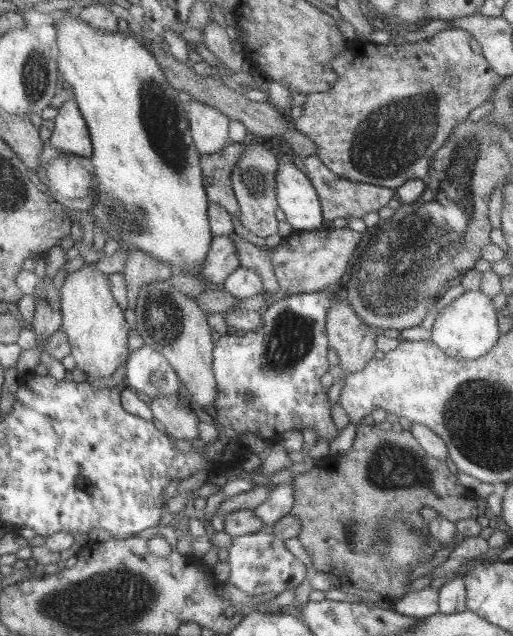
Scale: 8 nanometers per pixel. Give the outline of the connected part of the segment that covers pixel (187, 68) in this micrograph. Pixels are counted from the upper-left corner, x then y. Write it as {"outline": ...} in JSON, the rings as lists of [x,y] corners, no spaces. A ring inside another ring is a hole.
{"outline":[[[150,41],[145,42],[145,44],[155,55],[158,65],[162,68],[170,87],[180,91],[180,93],[185,92],[191,98],[208,104],[210,107],[215,107],[218,111],[222,112],[222,115],[229,117],[229,121],[239,121],[244,125],[248,135],[252,139],[260,140],[270,138],[273,135],[283,135],[283,137],[286,137],[286,142],[293,153],[300,157],[300,159],[304,156],[314,155],[317,152],[315,151],[313,141],[309,137],[306,137],[306,134],[302,135],[295,128],[290,128],[288,126],[289,118],[287,115],[276,109],[269,101],[250,101],[243,94],[236,93],[232,88],[228,88],[220,79],[212,75],[201,76],[194,73],[190,65],[178,62],[168,51],[164,52],[159,44]]]}

